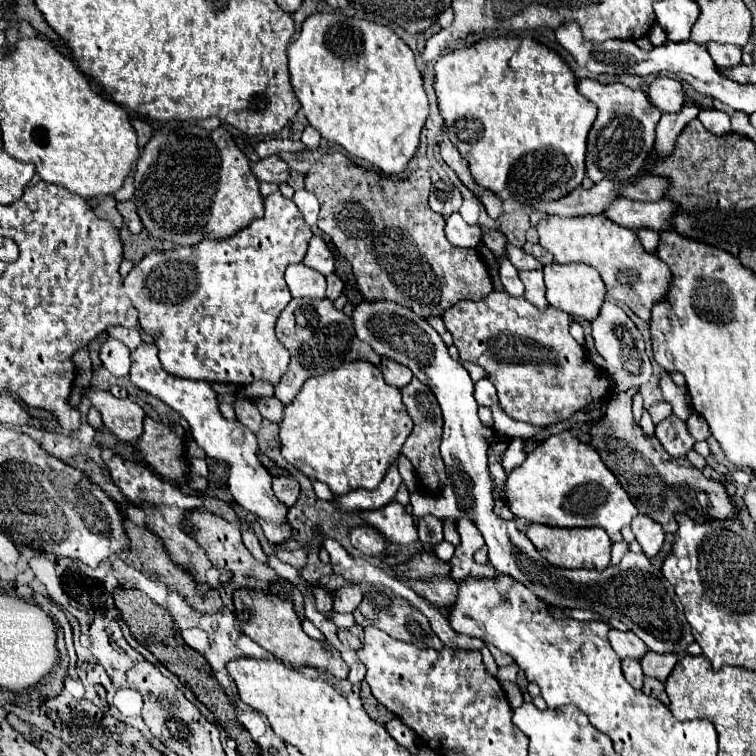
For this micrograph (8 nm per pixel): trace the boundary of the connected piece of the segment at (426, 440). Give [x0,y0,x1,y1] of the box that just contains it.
[401,378,447,494]

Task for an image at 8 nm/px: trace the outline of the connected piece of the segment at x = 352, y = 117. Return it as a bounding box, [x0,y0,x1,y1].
[287,12,429,174]

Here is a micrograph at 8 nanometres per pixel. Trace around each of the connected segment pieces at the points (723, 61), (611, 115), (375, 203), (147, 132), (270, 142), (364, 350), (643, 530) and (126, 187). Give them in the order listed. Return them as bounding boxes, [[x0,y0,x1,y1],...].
[[707,42,741,70],[577,78,661,182],[305,152,493,318],[131,118,153,146],[257,138,306,158],[275,298,381,404],[631,514,665,560],[113,174,133,202]]

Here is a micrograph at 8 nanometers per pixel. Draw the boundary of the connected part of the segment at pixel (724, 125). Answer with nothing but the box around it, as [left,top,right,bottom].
[701,110,731,134]

